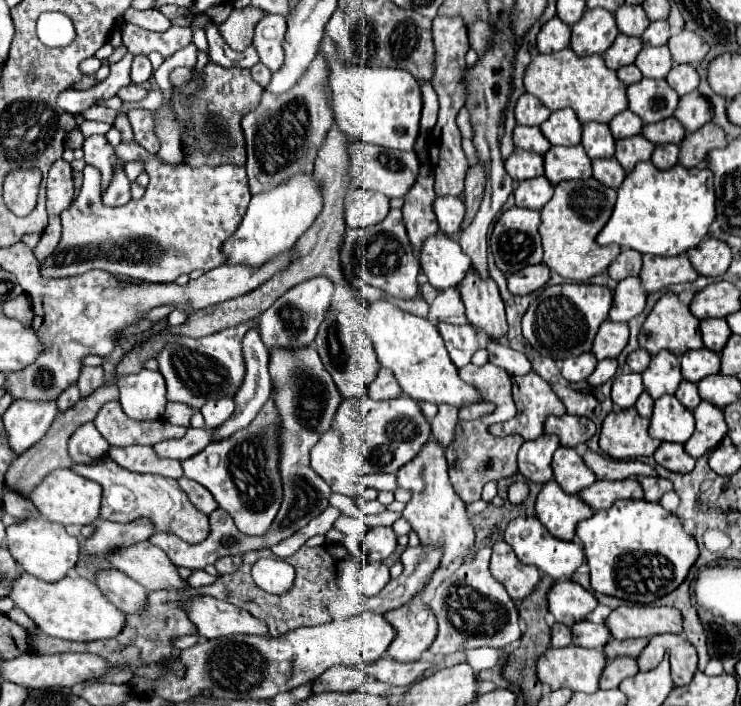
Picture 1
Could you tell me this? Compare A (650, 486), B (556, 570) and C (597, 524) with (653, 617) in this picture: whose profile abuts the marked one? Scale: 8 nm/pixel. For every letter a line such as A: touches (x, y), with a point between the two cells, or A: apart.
A: apart
B: apart
C: touches (640, 604)

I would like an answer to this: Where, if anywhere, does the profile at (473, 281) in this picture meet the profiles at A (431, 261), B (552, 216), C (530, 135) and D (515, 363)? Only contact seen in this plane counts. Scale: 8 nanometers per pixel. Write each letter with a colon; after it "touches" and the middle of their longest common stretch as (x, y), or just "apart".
A: touches (464, 278)
B: apart
C: apart
D: touches (496, 339)

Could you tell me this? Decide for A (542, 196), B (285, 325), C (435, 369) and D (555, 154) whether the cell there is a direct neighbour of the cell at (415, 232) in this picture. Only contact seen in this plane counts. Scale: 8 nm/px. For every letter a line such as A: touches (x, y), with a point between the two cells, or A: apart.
A: apart
B: apart
C: apart
D: apart

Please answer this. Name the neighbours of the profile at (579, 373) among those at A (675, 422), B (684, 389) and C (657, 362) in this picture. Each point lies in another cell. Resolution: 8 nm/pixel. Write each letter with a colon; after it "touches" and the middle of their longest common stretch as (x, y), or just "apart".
A: apart
B: apart
C: apart

